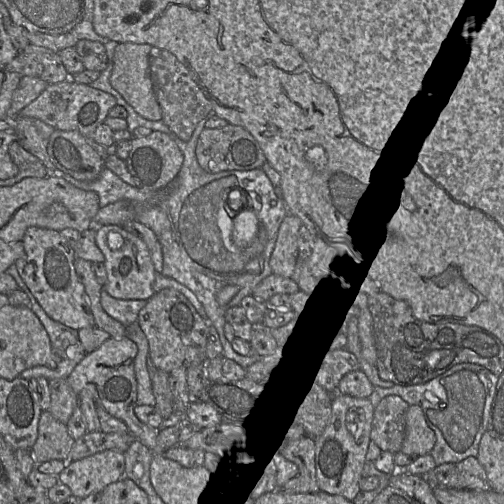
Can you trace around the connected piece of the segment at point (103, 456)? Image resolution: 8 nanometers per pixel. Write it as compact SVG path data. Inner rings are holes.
M105 450L66 462L58 475L58 482L69 487L72 496L82 499L93 493L101 493L108 485L122 479L124 474L124 454L116 450Z

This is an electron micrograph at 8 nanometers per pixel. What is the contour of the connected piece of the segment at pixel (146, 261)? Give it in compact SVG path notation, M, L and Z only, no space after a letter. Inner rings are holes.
M99 226L95 236L96 245L105 257L107 281L103 289L112 297L121 300L148 300L155 293L153 283L156 270L150 251L144 241L122 226Z

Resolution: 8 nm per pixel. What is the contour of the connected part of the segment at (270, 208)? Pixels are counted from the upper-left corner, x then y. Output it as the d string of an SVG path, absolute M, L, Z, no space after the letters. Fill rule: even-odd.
M205 117L197 124L188 141L176 137L162 120L154 121L152 126L145 127L170 135L184 156L182 167L168 186L163 199L159 198L161 192L150 192L135 187L135 180L128 171L126 162L112 151L106 154L105 167L92 182L76 180L63 172L50 174L57 174L79 189L98 192L100 208L115 202L131 204L132 218L152 229L161 244L161 273L183 284L197 296L205 309L207 322L214 326L219 334L223 356L246 369L261 364L265 358L243 356L235 352L224 333L225 313L228 308L240 305L244 297L252 295L253 289L272 274L270 258L280 225L288 210L279 189L273 186L261 168L208 173L200 167L196 157L196 145L200 134L207 128L208 119L209 117ZM227 285L237 286L238 292L228 305L220 306L216 295Z

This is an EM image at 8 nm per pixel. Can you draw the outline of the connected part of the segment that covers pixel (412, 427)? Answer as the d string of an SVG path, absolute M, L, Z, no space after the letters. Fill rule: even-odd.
M410 405L406 417L405 438L400 452L408 456L427 455L435 443L435 433L426 423L421 407Z

